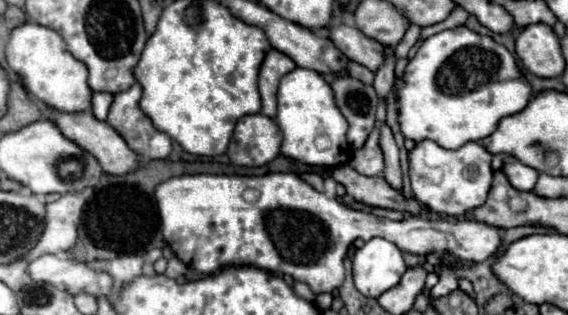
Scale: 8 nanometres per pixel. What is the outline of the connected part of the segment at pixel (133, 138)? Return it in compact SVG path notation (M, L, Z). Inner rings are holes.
M141 85L117 93L109 109L107 123L117 129L125 143L143 159L165 159L171 153L171 137L157 131L149 117L139 109Z

